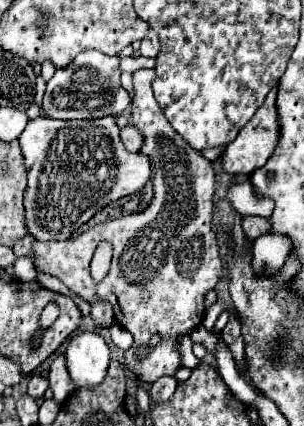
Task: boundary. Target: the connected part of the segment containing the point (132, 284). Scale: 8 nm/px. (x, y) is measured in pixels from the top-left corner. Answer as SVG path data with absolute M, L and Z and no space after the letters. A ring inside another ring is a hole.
M139 69L133 73L135 97L131 105L131 121L145 137L141 153L149 157L151 169L153 169L151 183L155 189L155 197L149 203L149 207L143 213L131 213L119 219L111 219L109 223L99 223L75 239L47 241L47 243L33 241L33 257L35 257L35 267L39 271L61 279L71 291L75 291L85 301L105 299L113 305L117 323L133 335L133 347L125 351L125 365L129 371L137 375L139 381L147 381L147 383L153 383L165 375L173 377L177 373L177 369L181 367L181 355L177 349L177 341L185 335L191 335L201 325L203 315L205 315L205 305L203 305L205 293L215 289L223 273L223 265L219 259L219 247L215 241L215 233L211 229L211 209L213 209L213 191L215 191L213 189L215 173L213 173L211 161L199 155L193 147L189 147L189 143L185 143L179 137L177 131L173 131L159 103L153 97L153 91L151 91L153 79L155 79L155 69ZM101 241L109 241L113 245L113 251L115 251L113 265L101 283L93 283L91 273L89 273L89 263ZM151 335L161 337L157 347L143 361L133 361L135 349L147 343Z

